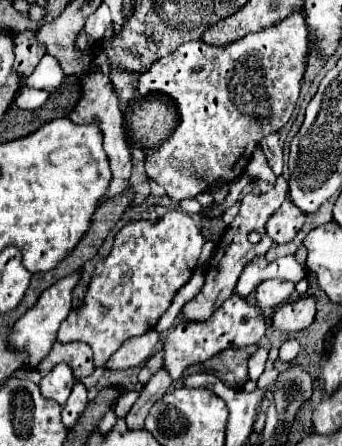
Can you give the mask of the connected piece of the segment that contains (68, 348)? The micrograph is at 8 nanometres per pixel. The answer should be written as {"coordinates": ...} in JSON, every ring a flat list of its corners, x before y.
{"coordinates":[[56,341,52,351,38,365,40,375,46,375,58,363,66,363,74,371,74,377,78,377,78,379,84,379,94,371,92,349,90,349,90,345,86,345,82,341,72,341,72,343]]}

